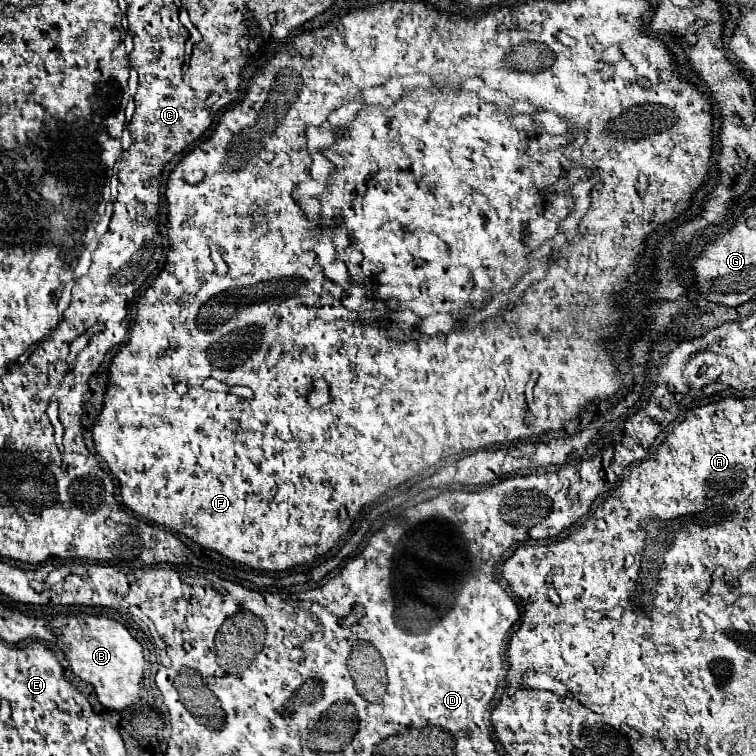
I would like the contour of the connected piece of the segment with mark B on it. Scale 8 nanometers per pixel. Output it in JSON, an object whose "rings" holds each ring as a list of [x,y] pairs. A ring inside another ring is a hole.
{"rings":[[[96,615],[54,617],[54,635],[58,635],[58,648],[66,655],[72,673],[94,687],[98,701],[104,707],[120,711],[138,699],[144,671],[142,645],[122,623]]]}

